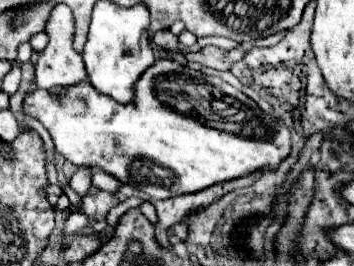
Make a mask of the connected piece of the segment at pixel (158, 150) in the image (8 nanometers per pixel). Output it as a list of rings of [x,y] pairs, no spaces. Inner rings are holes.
[[[162,58],[162,60],[156,60],[154,66],[150,66],[142,76],[140,80],[136,82],[136,100],[130,102],[130,104],[118,104],[116,100],[96,92],[96,88],[92,88],[88,82],[84,84],[78,84],[74,88],[64,88],[64,96],[60,98],[52,98],[48,94],[48,90],[32,90],[26,94],[24,98],[24,108],[22,112],[30,118],[36,118],[52,136],[54,140],[54,146],[56,146],[56,152],[62,154],[66,160],[70,160],[72,164],[76,166],[92,166],[92,168],[102,168],[104,172],[116,176],[122,184],[130,184],[134,188],[140,188],[144,194],[148,194],[152,200],[166,200],[166,198],[174,198],[174,196],[182,196],[186,192],[200,192],[202,188],[210,188],[210,184],[220,184],[220,182],[226,182],[226,180],[234,180],[234,178],[242,178],[242,176],[248,176],[252,172],[266,172],[266,170],[276,170],[278,164],[290,156],[290,148],[292,148],[292,142],[290,142],[290,128],[274,114],[266,114],[260,110],[260,106],[248,98],[244,92],[232,88],[230,84],[226,84],[222,78],[218,76],[206,76],[206,74],[200,74],[196,76],[194,70],[186,70],[184,66],[180,66],[178,62],[170,60],[170,58]]]

